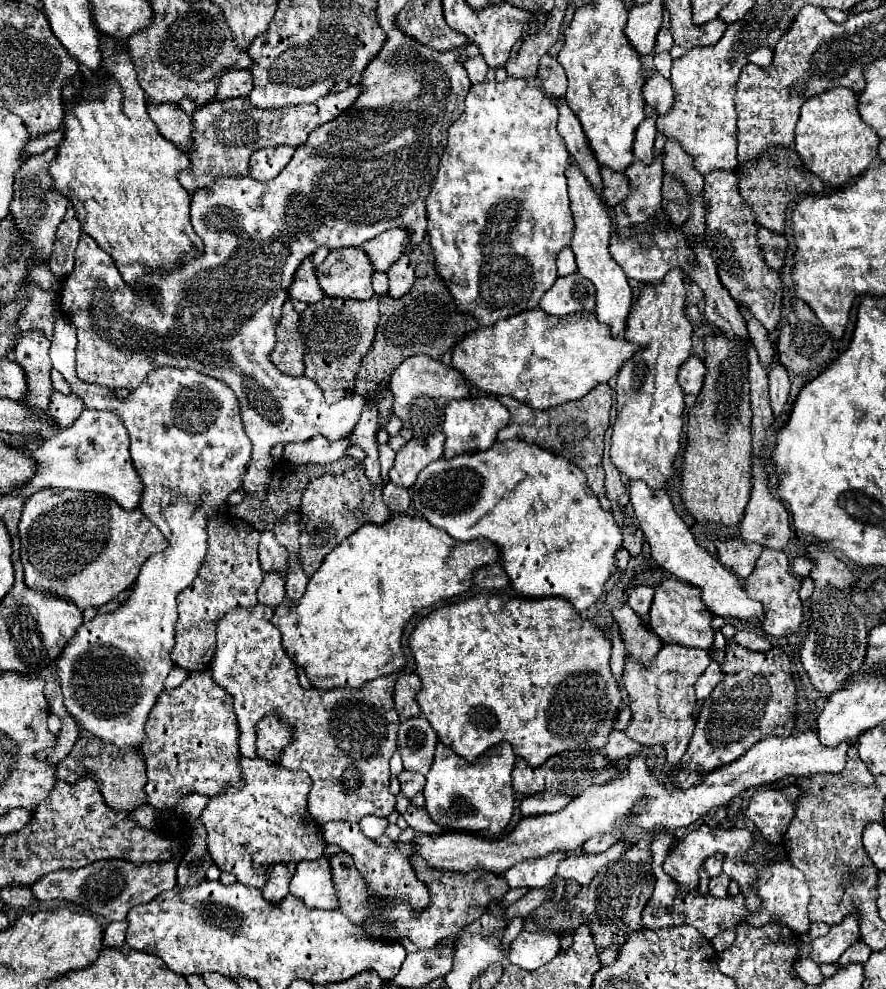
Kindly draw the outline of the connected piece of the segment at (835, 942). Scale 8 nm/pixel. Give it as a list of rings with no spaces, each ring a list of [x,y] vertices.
[[[849,914],[841,924],[831,926],[829,934],[815,938],[815,942],[811,942],[811,952],[809,958],[815,960],[817,964],[829,964],[829,962],[837,962],[839,956],[855,942],[859,942],[861,932],[859,932],[859,924],[857,924],[857,916]]]

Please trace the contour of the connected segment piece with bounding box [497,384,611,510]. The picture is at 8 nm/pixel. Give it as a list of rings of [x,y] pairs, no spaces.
[[[597,384],[597,388],[593,388],[589,392],[589,396],[583,396],[581,400],[575,402],[567,402],[549,410],[533,410],[527,404],[515,400],[515,398],[499,398],[501,404],[507,406],[507,410],[511,412],[511,420],[509,424],[499,432],[499,440],[509,440],[509,438],[519,438],[531,444],[537,444],[545,450],[551,450],[563,458],[567,458],[569,462],[575,462],[585,474],[587,474],[587,484],[589,488],[595,492],[595,496],[599,498],[601,508],[609,510],[611,504],[605,496],[605,474],[601,468],[601,454],[603,454],[603,434],[609,426],[609,410],[611,410],[611,388],[609,384]]]

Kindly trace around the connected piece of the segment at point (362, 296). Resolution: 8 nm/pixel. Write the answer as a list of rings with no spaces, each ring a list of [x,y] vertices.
[[[361,248],[331,250],[325,262],[317,266],[317,280],[327,298],[369,300],[375,294],[371,276],[371,260]]]

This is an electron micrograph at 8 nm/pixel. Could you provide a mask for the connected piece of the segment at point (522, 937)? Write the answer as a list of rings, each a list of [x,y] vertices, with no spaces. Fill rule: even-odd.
[[[521,932],[511,944],[511,964],[523,970],[537,970],[559,952],[559,938],[549,932]]]

